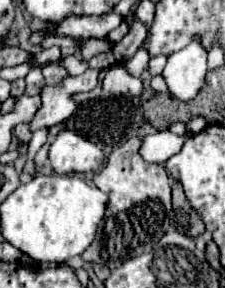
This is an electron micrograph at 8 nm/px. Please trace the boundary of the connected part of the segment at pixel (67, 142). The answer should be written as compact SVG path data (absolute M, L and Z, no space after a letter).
M64 129L49 148L49 160L57 174L83 174L101 168L103 152L77 132Z

